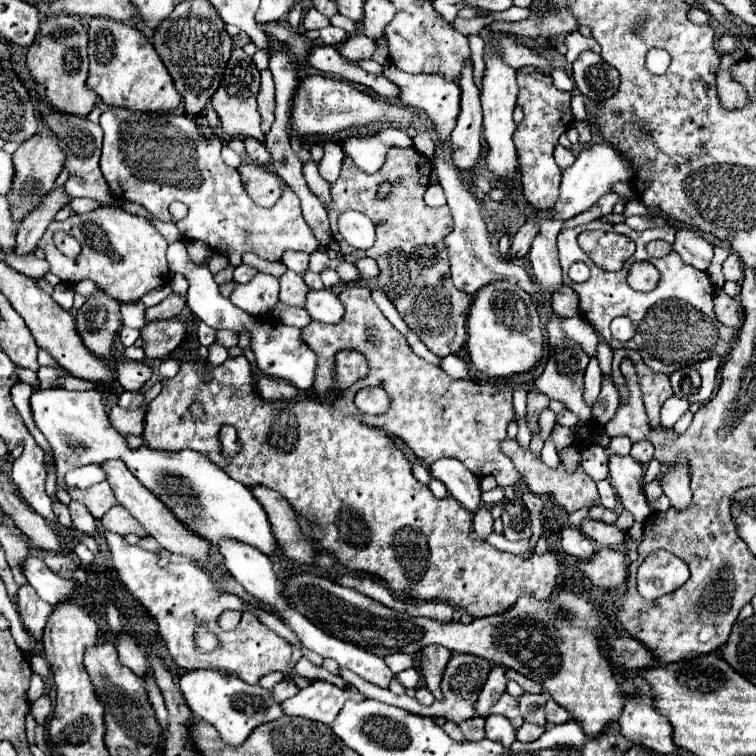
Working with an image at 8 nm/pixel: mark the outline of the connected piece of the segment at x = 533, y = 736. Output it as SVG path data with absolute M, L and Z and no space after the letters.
M525 722L521 728L517 728L517 740L519 740L519 742L533 742L533 740L537 740L545 730L547 730L545 726L537 726L537 724Z

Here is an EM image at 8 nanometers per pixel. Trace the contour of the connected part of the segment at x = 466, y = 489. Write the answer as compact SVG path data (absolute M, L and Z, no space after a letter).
M441 458L429 466L429 472L435 480L441 480L447 486L447 492L457 502L461 502L469 512L477 512L481 506L479 480L459 460Z

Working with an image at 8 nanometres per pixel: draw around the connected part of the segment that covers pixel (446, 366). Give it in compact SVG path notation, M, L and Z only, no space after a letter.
M455 354L443 358L441 368L443 368L451 378L455 378L455 380L461 380L461 378L465 378L465 380L473 380L473 376L471 376L467 364L465 364L461 358L457 358Z

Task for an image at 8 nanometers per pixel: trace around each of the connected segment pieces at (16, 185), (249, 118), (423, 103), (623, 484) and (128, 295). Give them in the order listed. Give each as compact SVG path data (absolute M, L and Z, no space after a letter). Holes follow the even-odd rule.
M43 130L41 134L35 134L31 140L25 140L13 154L13 162L15 162L15 180L13 180L13 196L9 198L11 210L13 210L13 218L17 222L21 222L25 218L25 214L29 214L31 210L37 208L37 204L41 202L41 198L55 188L55 178L59 176L59 172L63 170L65 164L65 154L61 152L61 148L57 148L57 140L53 140L53 132Z
M235 48L231 58L229 58L229 64L225 68L225 74L223 74L223 80L215 92L215 96L211 98L211 106L213 110L221 116L223 126L225 126L225 134L227 136L251 136L259 142L265 142L265 134L261 132L261 116L257 112L257 102L255 102L255 96L257 96L257 88L259 88L259 70L255 68L253 64L253 58L247 56L241 48Z
M387 64L383 68L383 76L389 80L389 82L395 82L397 88L401 88L401 104L405 106L421 106L425 110L425 114L433 120L433 126L435 126L435 132L437 132L437 138L439 142L447 142L449 136L451 136L451 130L455 128L455 122L457 122L457 116L459 116L459 102L461 102L461 88L455 84L455 82L449 82L445 80L443 76L411 76L411 74L405 74L401 70L397 70L395 66Z
M609 456L609 476L611 476L611 484L617 490L623 506L633 514L635 522L645 522L651 510L643 494L643 466L637 464L637 460L633 460L631 456Z
M99 206L87 214L73 214L71 220L51 222L43 238L37 244L45 252L45 260L51 264L51 272L65 284L75 284L83 278L93 280L101 290L109 292L119 302L137 302L149 290L161 286L167 268L167 240L157 232L157 228L143 216L129 214L117 206ZM67 230L81 242L81 254L77 258L63 256L53 244L53 232Z

